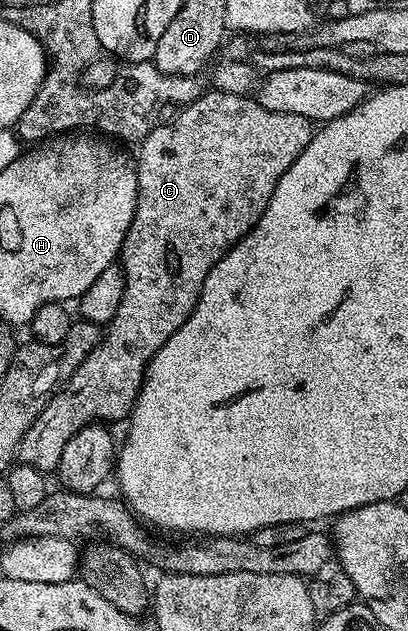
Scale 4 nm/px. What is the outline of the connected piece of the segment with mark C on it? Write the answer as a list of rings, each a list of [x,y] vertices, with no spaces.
[[[202,92],[201,96],[196,97],[190,105],[178,108],[174,112],[177,114],[170,121],[165,121],[162,125],[154,124],[148,135],[139,142],[141,154],[136,154],[135,157],[137,166],[137,206],[135,207],[135,215],[131,219],[131,227],[123,239],[119,254],[119,264],[121,270],[125,273],[123,303],[119,303],[119,311],[115,311],[115,319],[109,321],[101,342],[83,359],[83,363],[79,363],[77,370],[67,378],[63,387],[54,393],[53,398],[47,403],[47,407],[43,407],[43,411],[35,419],[35,423],[31,423],[31,427],[27,427],[27,435],[23,435],[23,439],[17,448],[16,460],[20,464],[30,465],[46,475],[52,474],[63,455],[63,447],[67,447],[71,435],[83,431],[83,427],[92,425],[94,422],[124,422],[128,418],[133,411],[133,404],[137,401],[141,384],[145,378],[145,371],[149,368],[151,359],[159,351],[159,347],[163,347],[163,343],[167,343],[167,339],[171,335],[175,335],[175,331],[179,331],[179,327],[183,327],[185,320],[192,315],[193,308],[197,306],[201,288],[211,271],[211,267],[215,267],[215,263],[219,263],[219,259],[223,255],[227,255],[237,242],[242,241],[257,226],[257,220],[267,211],[267,203],[271,203],[271,195],[275,195],[275,187],[279,183],[279,179],[283,179],[287,167],[291,167],[291,163],[295,163],[295,159],[299,159],[299,155],[303,155],[307,143],[311,143],[315,125],[314,122],[307,120],[303,115],[291,115],[287,111],[267,111],[267,107],[263,107],[249,95],[210,92]]]

